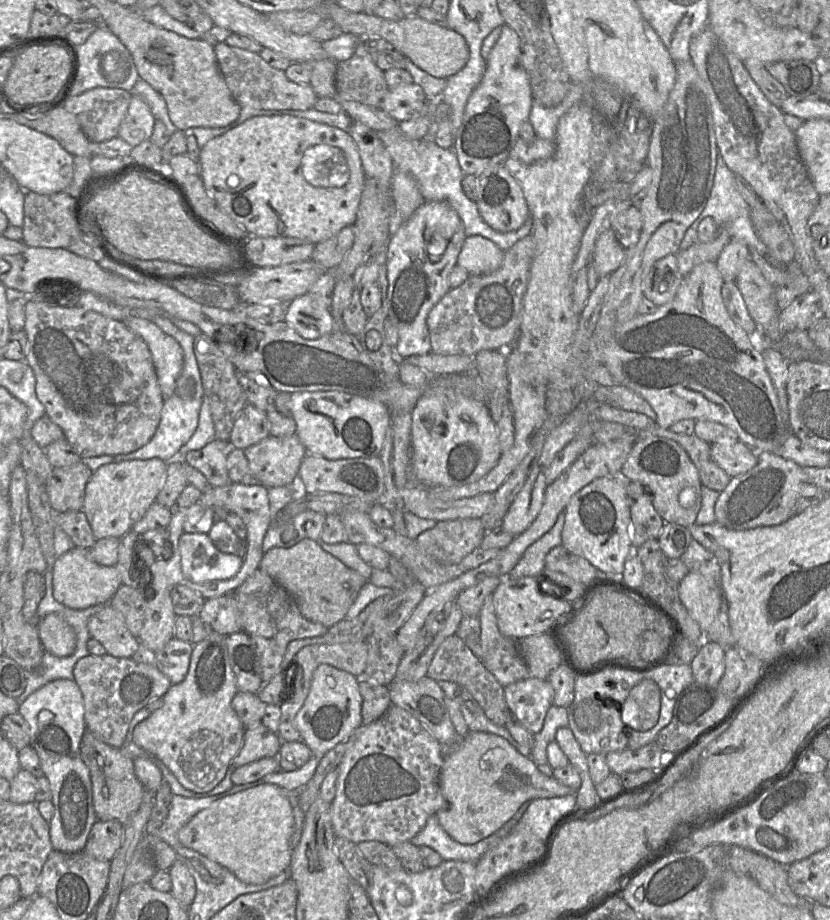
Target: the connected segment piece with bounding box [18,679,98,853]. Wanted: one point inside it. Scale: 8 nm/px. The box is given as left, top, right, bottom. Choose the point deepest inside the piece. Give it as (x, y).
(55, 712)

